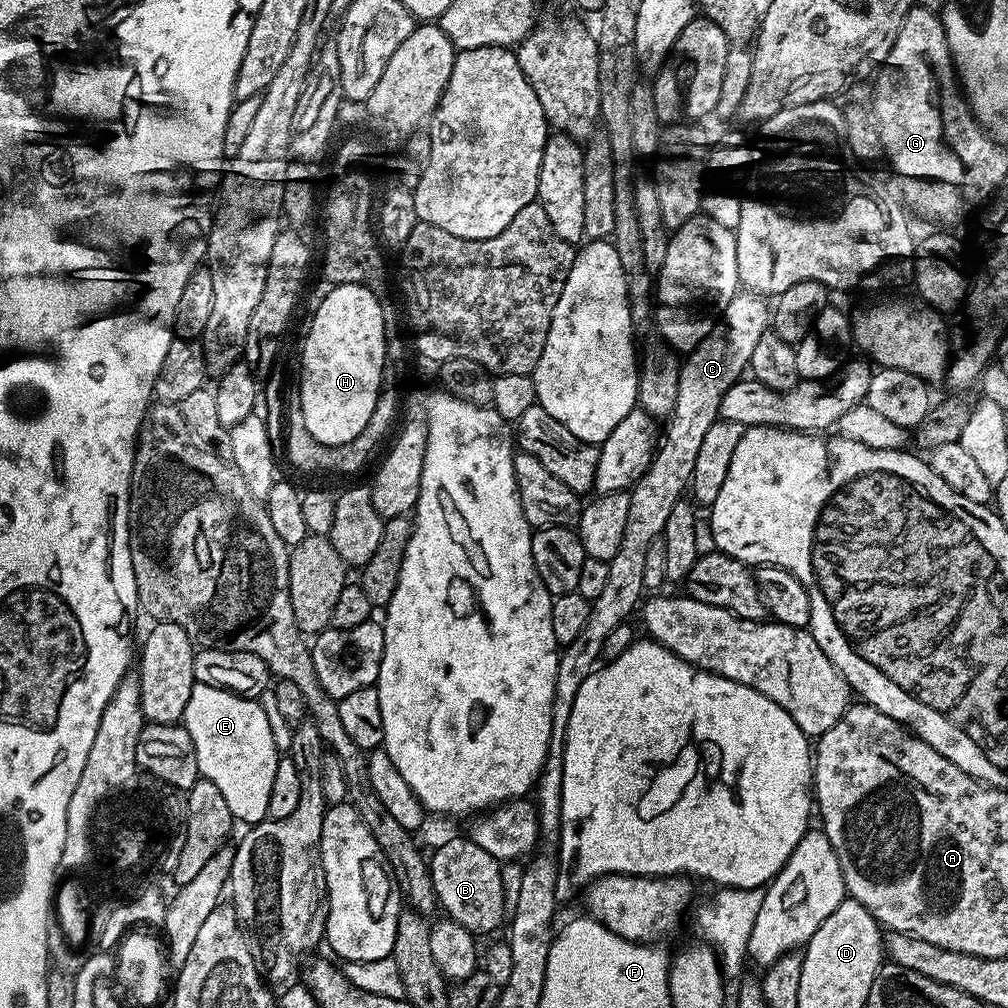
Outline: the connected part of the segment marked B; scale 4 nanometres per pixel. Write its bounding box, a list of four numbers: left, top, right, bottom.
[430,836,504,932]

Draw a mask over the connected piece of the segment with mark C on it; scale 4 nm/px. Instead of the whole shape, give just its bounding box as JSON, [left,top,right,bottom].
[534,291,769,845]

